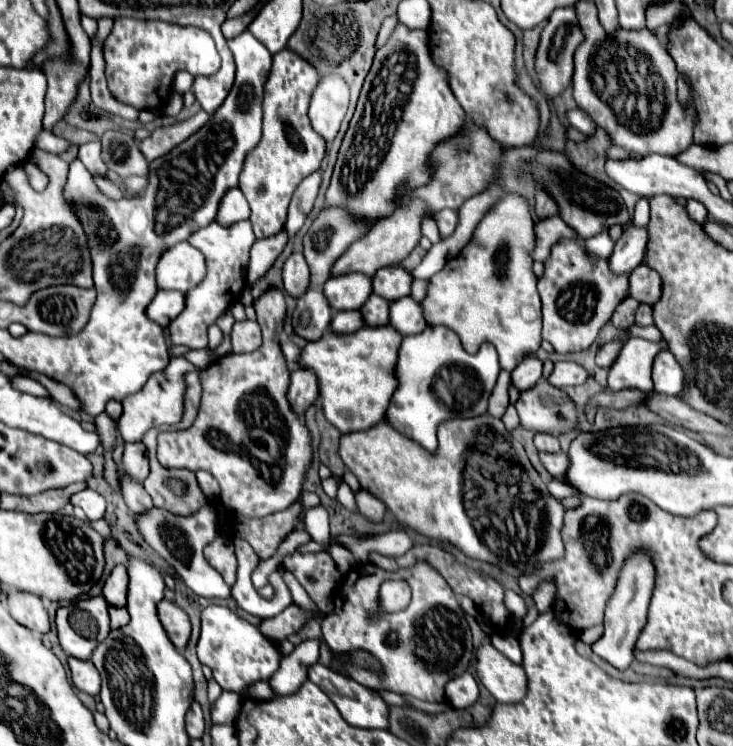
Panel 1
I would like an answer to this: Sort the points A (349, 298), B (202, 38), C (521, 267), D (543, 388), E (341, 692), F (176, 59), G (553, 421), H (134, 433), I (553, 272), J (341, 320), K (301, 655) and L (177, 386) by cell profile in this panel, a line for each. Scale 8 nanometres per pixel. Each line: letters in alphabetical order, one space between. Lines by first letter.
A
B F
C
D G
E
H L
I
J
K

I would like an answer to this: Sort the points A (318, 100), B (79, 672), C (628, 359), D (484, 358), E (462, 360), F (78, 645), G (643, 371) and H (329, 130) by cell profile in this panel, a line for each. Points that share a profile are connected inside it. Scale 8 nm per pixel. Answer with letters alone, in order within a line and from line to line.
A H
B
C G
D E
F

